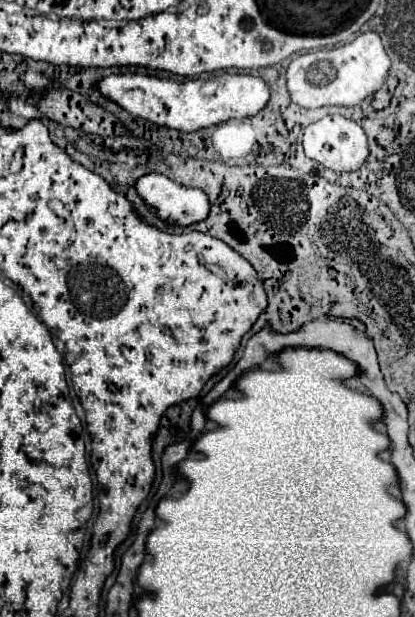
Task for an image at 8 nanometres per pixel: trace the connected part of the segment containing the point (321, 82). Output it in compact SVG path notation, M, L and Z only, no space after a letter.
M375 32L359 34L353 42L333 48L307 52L291 60L287 66L287 90L291 102L301 108L321 106L357 106L367 96L375 94L387 80L391 60Z

